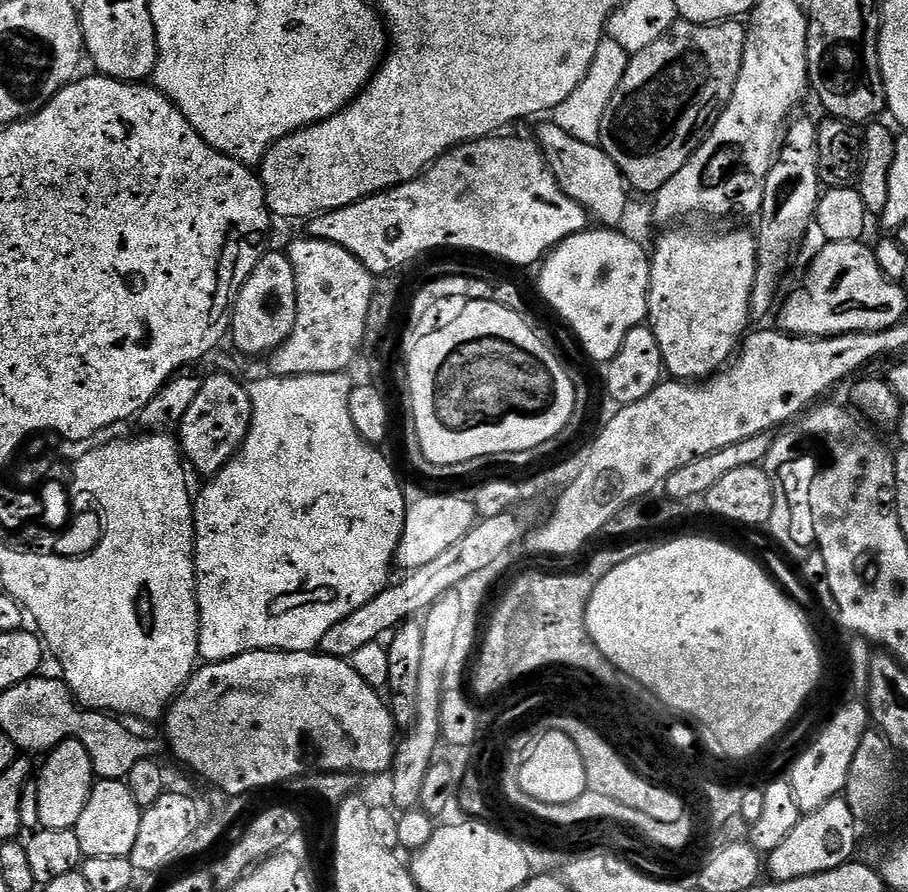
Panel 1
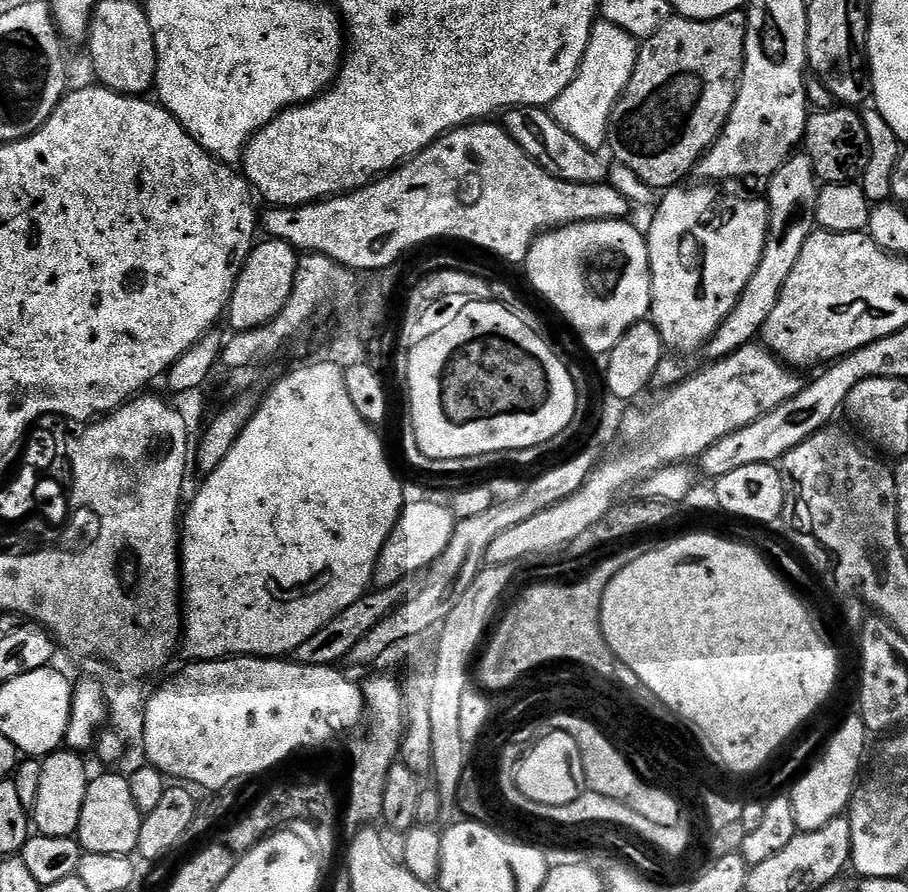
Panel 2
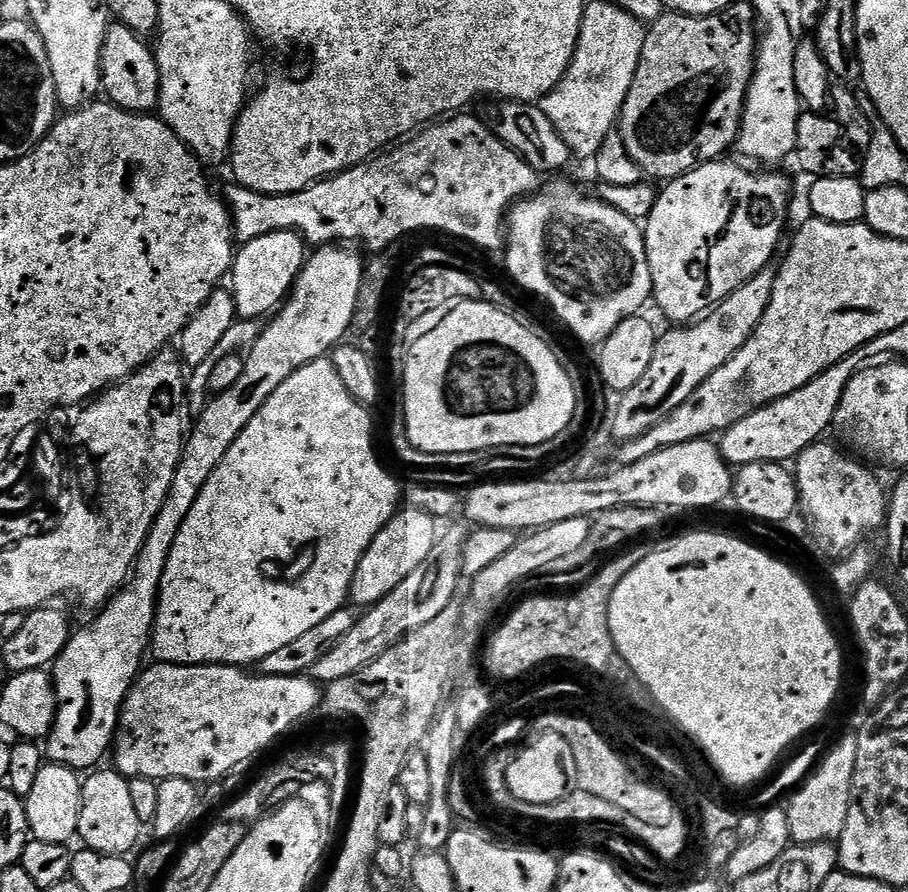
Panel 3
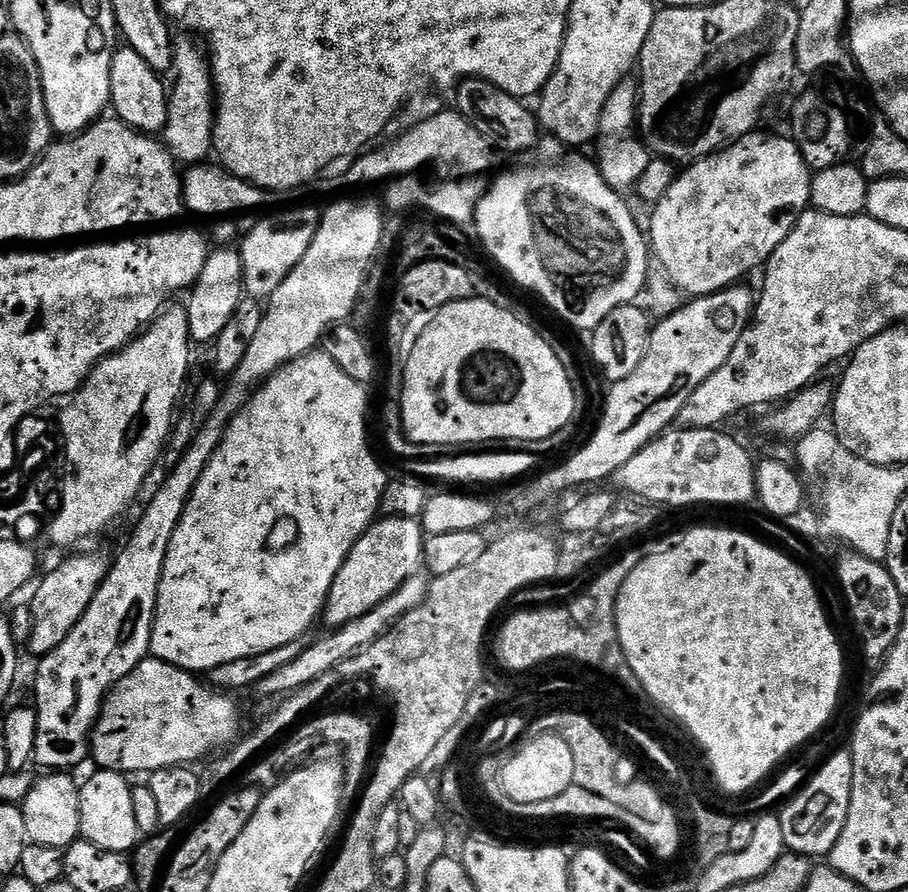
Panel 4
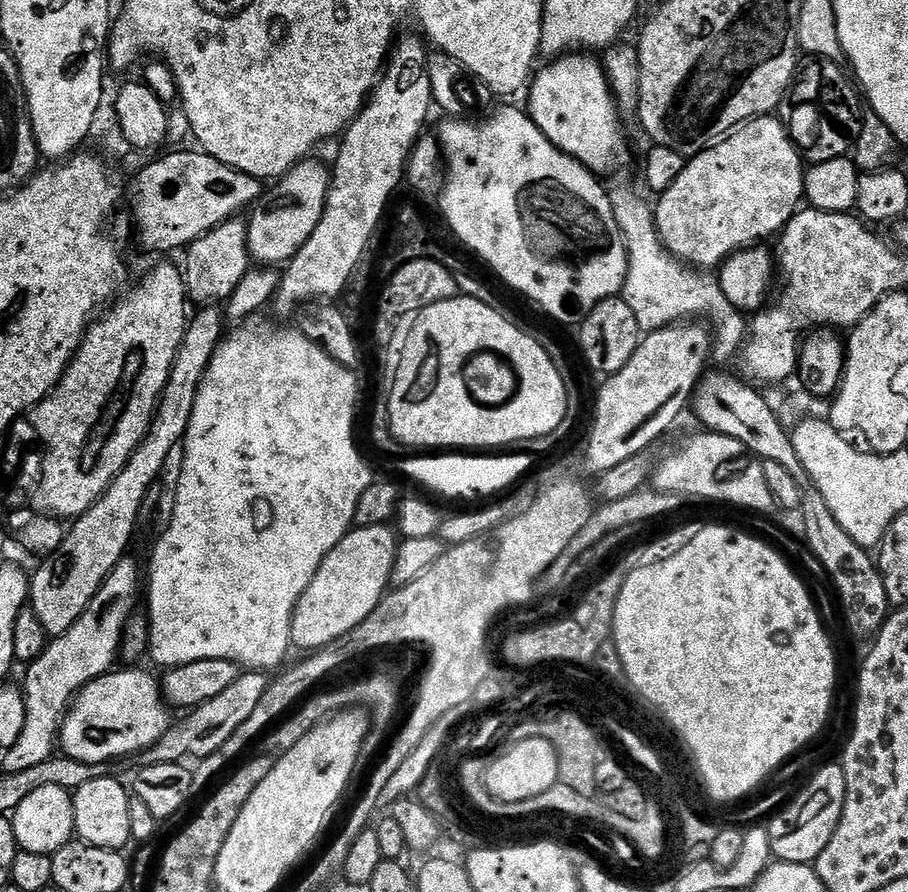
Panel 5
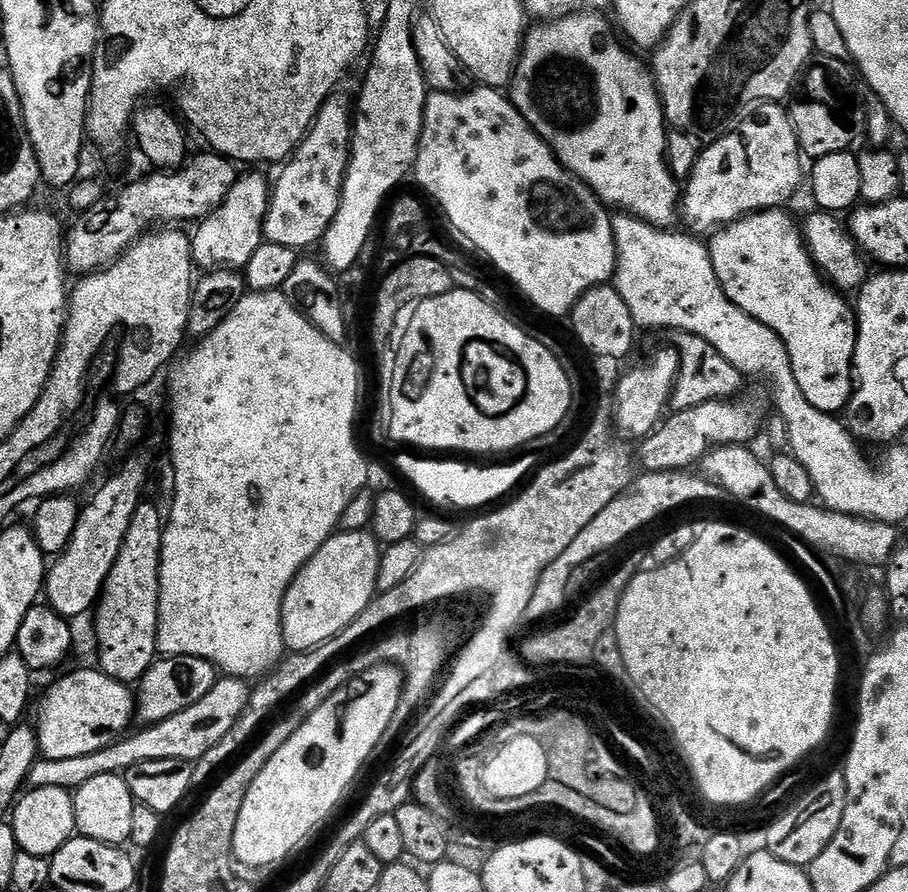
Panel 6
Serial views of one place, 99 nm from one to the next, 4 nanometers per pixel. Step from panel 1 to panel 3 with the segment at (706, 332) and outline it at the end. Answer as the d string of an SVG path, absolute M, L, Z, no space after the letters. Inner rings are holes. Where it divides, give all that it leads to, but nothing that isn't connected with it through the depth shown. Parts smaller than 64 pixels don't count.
M729 158L711 160L709 164L700 164L694 170L682 174L677 180L669 180L659 189L654 210L650 210L647 220L643 221L642 231L644 233L644 249L646 258L650 266L652 275L652 296L654 304L664 311L664 316L668 322L675 322L683 326L697 318L705 315L709 310L720 304L733 292L738 290L750 278L758 275L762 269L769 267L773 263L772 255L776 252L776 247L780 244L780 239L784 236L784 223L788 220L788 180L784 176L779 176L776 170L760 170L764 172L751 172L748 168L743 168L740 164L735 164Z

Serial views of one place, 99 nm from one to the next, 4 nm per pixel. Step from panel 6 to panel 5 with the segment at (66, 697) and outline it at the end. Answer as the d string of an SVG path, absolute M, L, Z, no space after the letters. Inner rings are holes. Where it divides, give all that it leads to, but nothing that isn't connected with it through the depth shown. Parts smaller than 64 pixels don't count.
M140 666L125 667L125 672L113 670L92 680L75 697L68 715L64 717L61 729L60 740L62 743L63 755L74 758L78 762L87 764L106 764L117 762L123 756L135 757L141 752L148 751L155 746L173 727L173 713L166 703L162 684L148 672L143 672Z

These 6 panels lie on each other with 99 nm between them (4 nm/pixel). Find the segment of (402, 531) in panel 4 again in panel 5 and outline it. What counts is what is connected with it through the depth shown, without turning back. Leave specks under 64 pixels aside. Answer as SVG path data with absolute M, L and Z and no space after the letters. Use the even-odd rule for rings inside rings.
M387 524L378 526L353 527L351 532L334 546L324 559L315 580L310 584L306 594L302 596L296 607L295 618L292 620L292 643L297 649L323 650L345 639L356 631L364 619L380 605L392 584L392 571L396 565L396 551L398 549L398 532L395 527Z

